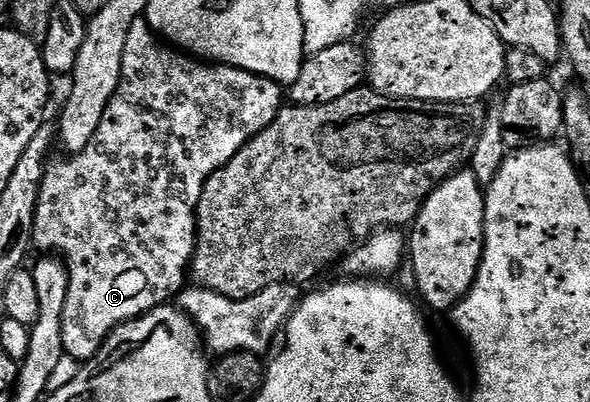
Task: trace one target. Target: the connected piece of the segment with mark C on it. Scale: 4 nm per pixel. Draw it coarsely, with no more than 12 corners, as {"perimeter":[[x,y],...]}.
{"perimeter":[[131,25],[32,246],[69,271],[63,349],[186,286],[205,182],[282,84]]}

